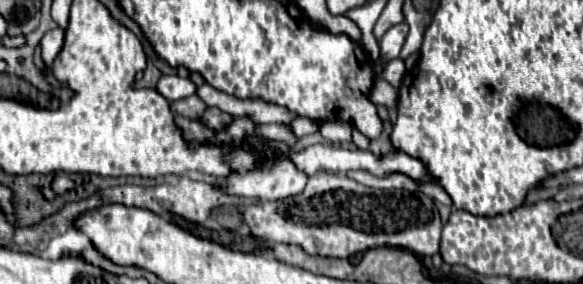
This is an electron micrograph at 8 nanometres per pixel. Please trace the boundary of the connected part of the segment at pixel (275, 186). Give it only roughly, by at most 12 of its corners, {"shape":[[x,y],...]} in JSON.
{"shape":[[291,161],[231,175],[233,195],[279,201],[303,193]]}

